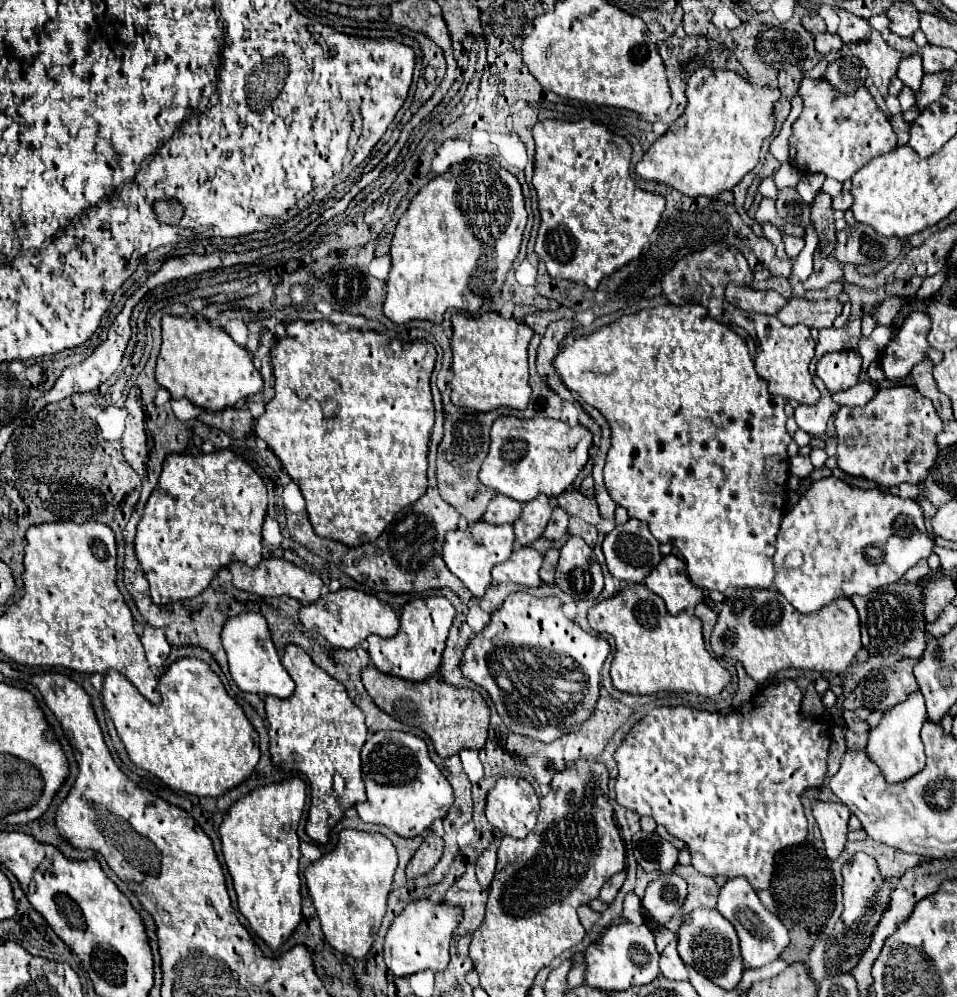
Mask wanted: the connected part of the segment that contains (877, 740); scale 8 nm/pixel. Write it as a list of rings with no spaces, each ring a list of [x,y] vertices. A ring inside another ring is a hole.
[[[913,691],[913,695],[909,695],[903,703],[885,711],[877,729],[869,731],[867,753],[881,767],[881,771],[889,783],[909,779],[911,775],[915,775],[917,771],[921,771],[925,767],[925,751],[923,751],[923,743],[919,737],[925,719],[927,719],[925,699],[923,699],[921,691]]]

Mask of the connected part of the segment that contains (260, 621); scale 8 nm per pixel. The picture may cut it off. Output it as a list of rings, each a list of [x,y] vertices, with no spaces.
[[[241,613],[227,619],[221,639],[229,659],[229,673],[241,691],[257,693],[261,697],[275,695],[281,699],[289,697],[295,691],[295,683],[289,677],[289,673],[283,669],[281,657],[275,651],[267,623],[259,613]]]

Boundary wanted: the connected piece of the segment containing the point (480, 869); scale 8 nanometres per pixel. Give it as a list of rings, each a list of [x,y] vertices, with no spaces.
[[[489,845],[483,851],[483,855],[477,859],[475,867],[477,867],[477,879],[479,879],[481,887],[489,889],[489,885],[493,881],[493,875],[495,875],[495,867],[497,867],[497,847]]]

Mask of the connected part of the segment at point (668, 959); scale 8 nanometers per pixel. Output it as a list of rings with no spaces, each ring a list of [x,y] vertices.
[[[673,939],[661,953],[661,973],[663,973],[663,977],[673,979],[673,981],[687,979],[687,967],[677,953],[677,939]]]

